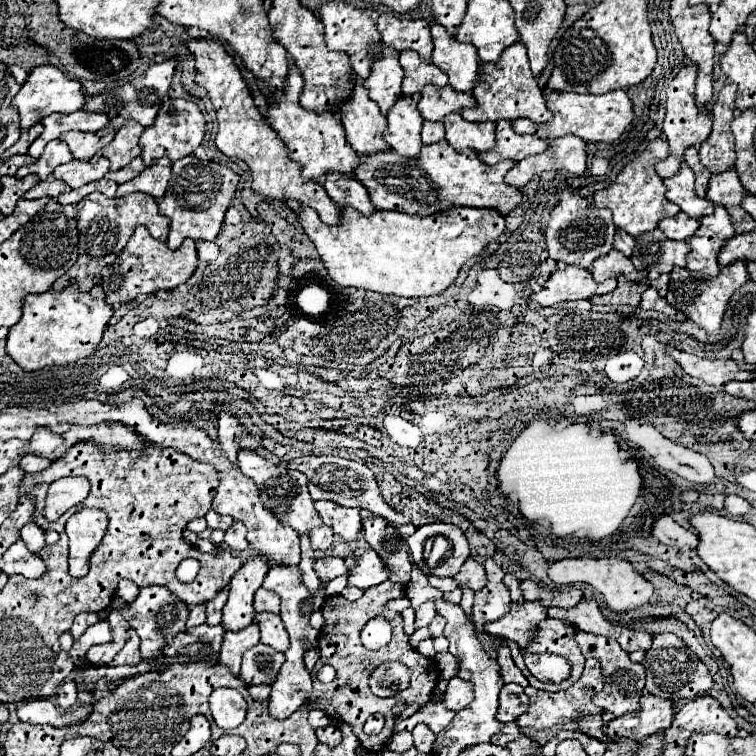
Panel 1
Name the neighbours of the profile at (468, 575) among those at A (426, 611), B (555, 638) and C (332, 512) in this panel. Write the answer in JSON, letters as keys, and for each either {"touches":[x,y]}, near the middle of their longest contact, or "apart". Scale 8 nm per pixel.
{"A":"apart","B":"apart","C":"apart"}

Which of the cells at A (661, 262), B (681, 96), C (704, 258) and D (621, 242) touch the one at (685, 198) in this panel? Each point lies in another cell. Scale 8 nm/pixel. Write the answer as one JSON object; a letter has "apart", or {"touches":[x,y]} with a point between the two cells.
{"A":"apart","B":{"touches":[677,172]},"C":{"touches":[708,214]},"D":"apart"}

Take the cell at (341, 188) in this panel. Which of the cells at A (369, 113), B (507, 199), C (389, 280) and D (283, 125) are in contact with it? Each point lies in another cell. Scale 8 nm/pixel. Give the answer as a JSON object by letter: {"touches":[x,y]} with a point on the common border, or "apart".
{"A":"apart","B":{"touches":[366,191]},"C":{"touches":[357,210]},"D":{"touches":[337,172]}}

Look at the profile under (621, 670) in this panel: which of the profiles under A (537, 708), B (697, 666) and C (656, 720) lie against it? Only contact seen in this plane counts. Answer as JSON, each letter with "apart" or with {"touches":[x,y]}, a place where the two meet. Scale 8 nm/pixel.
{"A":{"touches":[604,679]},"B":{"touches":[645,676]},"C":{"touches":[631,712]}}

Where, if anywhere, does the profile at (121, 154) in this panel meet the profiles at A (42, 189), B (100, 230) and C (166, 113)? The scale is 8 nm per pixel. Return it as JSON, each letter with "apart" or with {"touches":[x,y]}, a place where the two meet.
{"A":"apart","B":"apart","C":{"touches":[140,143]}}

